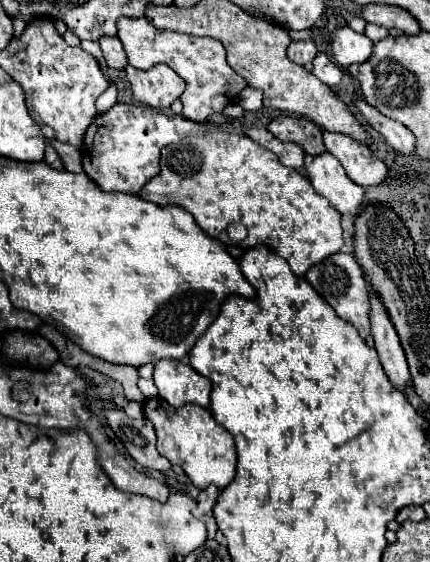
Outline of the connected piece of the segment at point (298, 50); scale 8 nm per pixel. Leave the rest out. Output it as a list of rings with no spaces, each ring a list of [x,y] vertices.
[[[291,41],[287,49],[287,57],[297,65],[307,65],[317,55],[317,47],[313,41]]]

